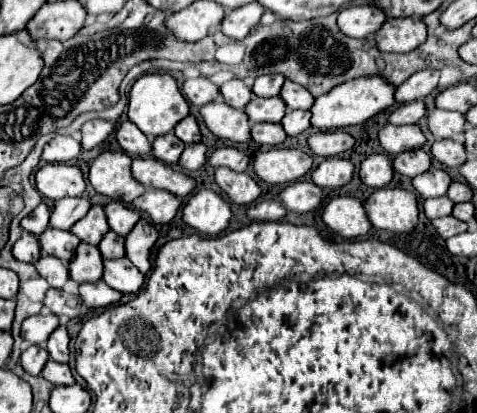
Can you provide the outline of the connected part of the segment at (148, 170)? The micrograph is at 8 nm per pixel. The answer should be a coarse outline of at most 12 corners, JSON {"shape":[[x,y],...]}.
{"shape":[[135,158],[131,172],[141,184],[185,198],[191,176],[157,158]]}

